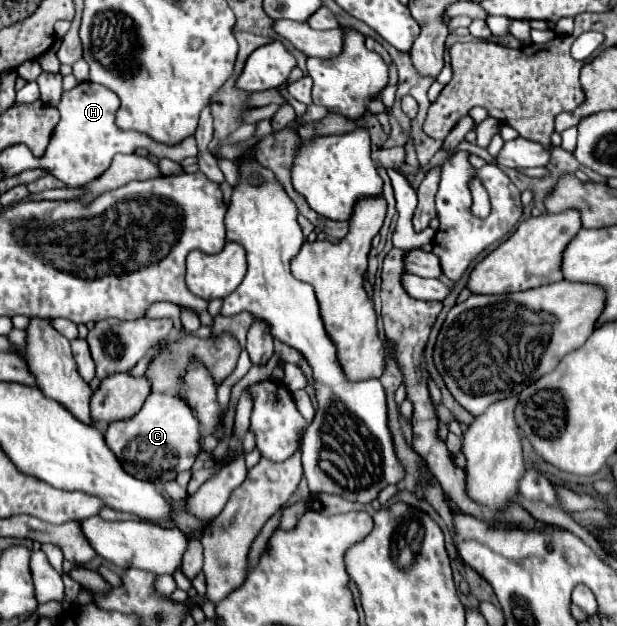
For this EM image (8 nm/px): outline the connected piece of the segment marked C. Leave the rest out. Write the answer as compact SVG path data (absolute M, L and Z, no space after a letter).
M150 394L142 406L142 410L132 416L130 420L124 422L112 422L106 428L106 444L108 448L116 454L116 458L124 464L124 470L128 470L128 474L142 478L142 480L162 480L166 476L166 480L176 478L178 472L190 470L194 464L194 458L200 450L200 422L196 420L192 408L188 408L188 404L176 396L170 394Z

